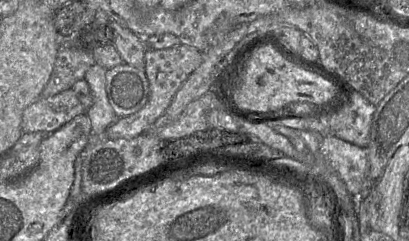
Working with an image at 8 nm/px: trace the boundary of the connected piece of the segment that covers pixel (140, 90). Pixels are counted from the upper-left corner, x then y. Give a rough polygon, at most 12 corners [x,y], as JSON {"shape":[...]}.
{"shape":[[128,64],[106,70],[117,117],[139,111],[149,96],[145,71]]}

